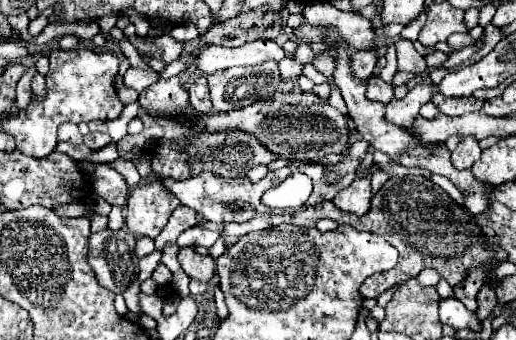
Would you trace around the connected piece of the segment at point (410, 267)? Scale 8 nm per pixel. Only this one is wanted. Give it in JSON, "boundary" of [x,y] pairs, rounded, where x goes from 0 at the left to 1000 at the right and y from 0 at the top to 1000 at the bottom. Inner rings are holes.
{"boundary":[[[758,518],[742,541],[742,553],[731,571],[723,571],[719,612],[707,635],[661,624],[653,606],[645,606],[645,594],[626,594],[626,600],[599,606],[564,635],[506,629],[471,659],[455,659],[455,653],[436,659],[432,694],[467,700],[490,676],[525,671],[550,653],[607,671],[614,647],[622,641],[641,641],[657,659],[680,659],[696,676],[731,682],[773,735],[773,771],[762,794],[734,812],[715,812],[707,824],[707,876],[731,876],[754,841],[804,818],[824,788],[847,794],[855,818],[862,818],[874,841],[886,841],[897,824],[897,806],[913,788],[936,788],[944,806],[952,806],[952,794],[967,782],[967,765],[959,759],[959,735],[944,729],[944,694],[936,688],[932,665],[921,665],[921,635],[909,629],[901,612],[893,612],[859,553],[851,553],[824,518],[785,518],[785,524]]]}

